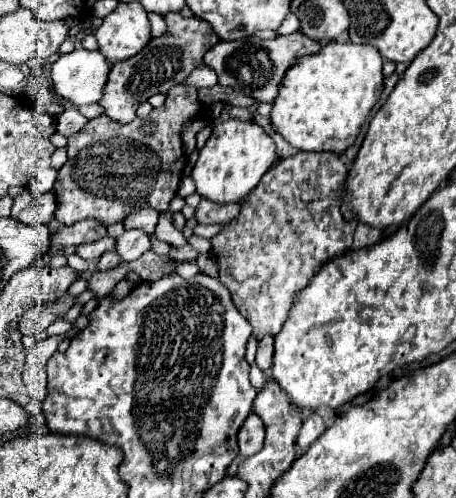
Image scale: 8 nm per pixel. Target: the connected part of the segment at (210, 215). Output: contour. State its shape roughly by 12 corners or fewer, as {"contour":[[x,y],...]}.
{"contour":[[205,202],[195,208],[199,224],[227,224],[239,214],[239,204]]}

